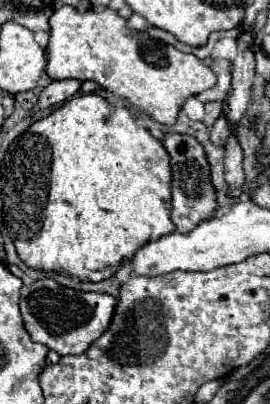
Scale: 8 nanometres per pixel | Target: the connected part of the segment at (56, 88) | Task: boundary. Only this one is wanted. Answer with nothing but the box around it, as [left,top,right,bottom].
[37,79,81,109]

